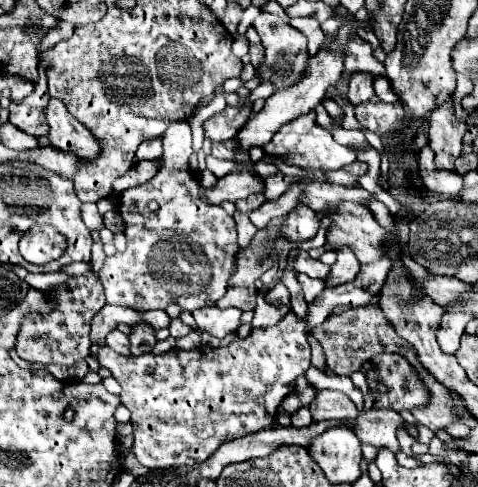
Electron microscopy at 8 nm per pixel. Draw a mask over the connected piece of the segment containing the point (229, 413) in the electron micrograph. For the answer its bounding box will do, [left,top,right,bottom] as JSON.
[99,258,393,470]

